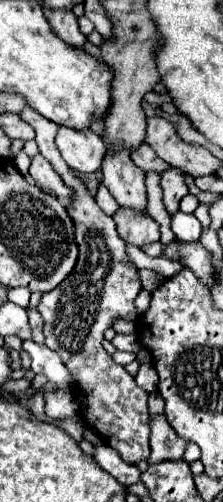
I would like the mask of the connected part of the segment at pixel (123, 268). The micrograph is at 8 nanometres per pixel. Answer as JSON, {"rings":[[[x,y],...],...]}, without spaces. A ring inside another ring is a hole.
{"rings":[[[25,108],[19,114],[27,124],[33,126],[33,130],[37,132],[35,142],[39,144],[41,154],[51,162],[53,170],[63,178],[63,182],[73,190],[73,196],[67,202],[67,214],[71,216],[73,224],[75,224],[75,242],[79,246],[79,260],[71,272],[71,276],[67,276],[53,292],[43,294],[41,302],[39,302],[39,312],[45,320],[45,344],[55,350],[63,364],[73,372],[73,376],[77,376],[77,380],[81,380],[81,388],[77,394],[77,400],[81,404],[81,414],[85,418],[85,422],[97,430],[97,434],[103,438],[103,442],[107,442],[111,448],[115,448],[119,452],[119,456],[127,462],[127,464],[137,464],[141,460],[149,460],[151,448],[149,448],[149,414],[147,414],[147,394],[143,388],[139,388],[135,384],[135,378],[119,364],[113,362],[113,358],[103,350],[101,342],[103,342],[103,332],[107,328],[111,328],[115,324],[115,320],[123,318],[123,320],[137,320],[137,308],[135,308],[135,298],[141,292],[141,280],[137,274],[137,268],[129,262],[127,254],[125,254],[125,242],[121,240],[121,236],[115,230],[113,218],[107,216],[99,204],[95,202],[93,194],[89,192],[89,188],[85,186],[85,182],[75,176],[75,172],[65,164],[65,160],[61,158],[57,146],[55,146],[55,136],[59,126],[45,120],[39,112],[33,112],[33,108]]]}

